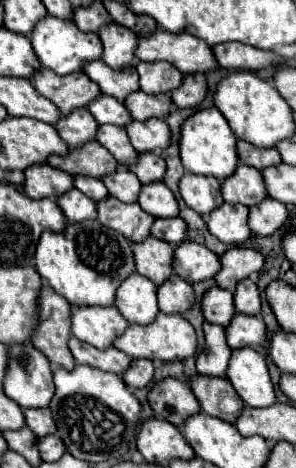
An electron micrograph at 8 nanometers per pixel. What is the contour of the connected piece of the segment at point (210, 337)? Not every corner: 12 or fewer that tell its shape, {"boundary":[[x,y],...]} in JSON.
{"boundary":[[204,322],[198,374],[224,378],[232,350],[224,328]]}

